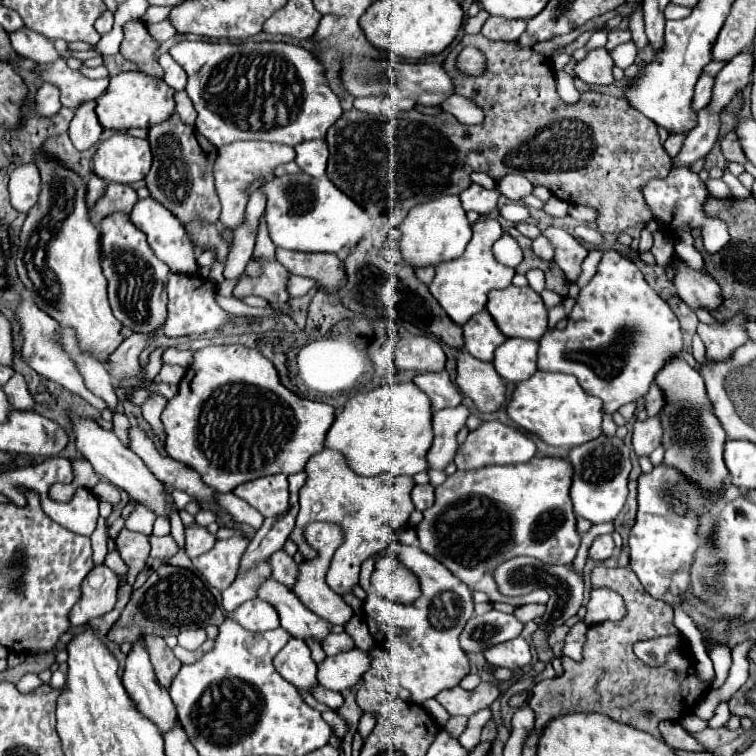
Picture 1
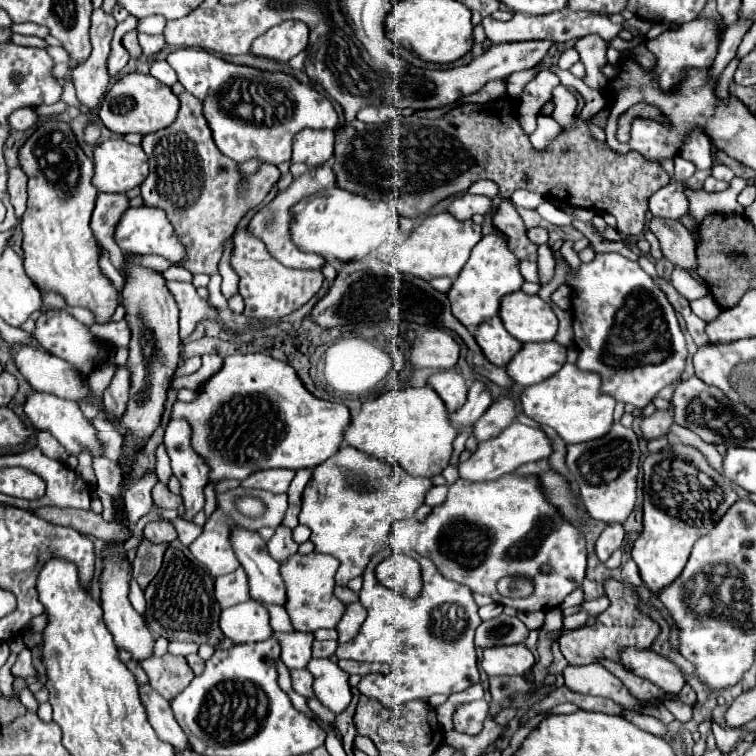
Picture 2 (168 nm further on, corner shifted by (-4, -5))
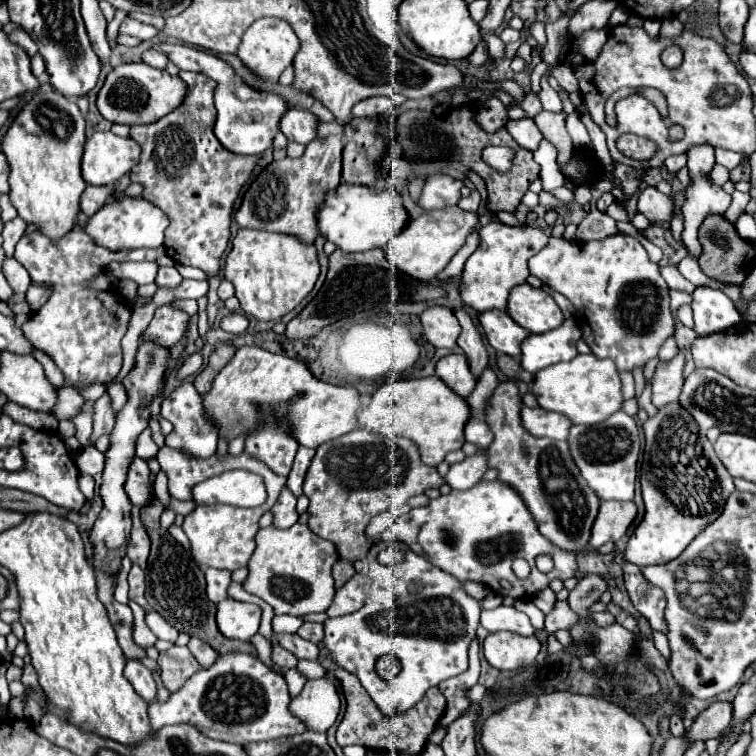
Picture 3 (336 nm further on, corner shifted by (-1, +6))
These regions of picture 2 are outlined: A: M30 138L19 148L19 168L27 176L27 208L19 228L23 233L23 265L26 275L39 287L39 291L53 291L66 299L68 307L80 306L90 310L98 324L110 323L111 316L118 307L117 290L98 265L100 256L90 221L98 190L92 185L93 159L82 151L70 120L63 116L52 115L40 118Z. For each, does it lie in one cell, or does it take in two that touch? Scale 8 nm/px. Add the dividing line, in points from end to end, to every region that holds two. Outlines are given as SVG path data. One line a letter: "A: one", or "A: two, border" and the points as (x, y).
A: one

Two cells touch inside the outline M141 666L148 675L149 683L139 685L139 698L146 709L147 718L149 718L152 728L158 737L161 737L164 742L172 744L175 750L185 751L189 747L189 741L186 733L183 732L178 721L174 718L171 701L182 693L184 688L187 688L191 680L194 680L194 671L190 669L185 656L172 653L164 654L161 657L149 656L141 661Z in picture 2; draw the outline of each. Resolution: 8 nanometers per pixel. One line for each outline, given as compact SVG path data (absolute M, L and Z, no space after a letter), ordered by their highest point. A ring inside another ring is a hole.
M172 653L161 657L149 656L141 661L141 666L148 675L150 687L169 701L182 693L195 677L185 656Z
M140 684L139 698L147 712L147 718L158 737L172 744L177 751L185 751L189 747L186 733L175 720L171 710L171 701L155 692L148 684Z

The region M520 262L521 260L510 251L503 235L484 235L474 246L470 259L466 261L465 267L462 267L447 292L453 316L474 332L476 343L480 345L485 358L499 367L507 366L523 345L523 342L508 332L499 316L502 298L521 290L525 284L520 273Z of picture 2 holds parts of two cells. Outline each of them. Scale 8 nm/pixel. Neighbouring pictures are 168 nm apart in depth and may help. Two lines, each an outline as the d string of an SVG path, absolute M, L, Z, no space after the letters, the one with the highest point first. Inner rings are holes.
M497 233L484 235L474 246L470 259L466 261L465 267L462 267L462 271L447 292L453 316L473 331L482 322L499 315L502 298L521 290L525 284L520 273L520 262L521 260L510 251L503 235Z
M499 315L482 322L473 332L485 358L495 366L507 366L522 349L523 342L508 332Z

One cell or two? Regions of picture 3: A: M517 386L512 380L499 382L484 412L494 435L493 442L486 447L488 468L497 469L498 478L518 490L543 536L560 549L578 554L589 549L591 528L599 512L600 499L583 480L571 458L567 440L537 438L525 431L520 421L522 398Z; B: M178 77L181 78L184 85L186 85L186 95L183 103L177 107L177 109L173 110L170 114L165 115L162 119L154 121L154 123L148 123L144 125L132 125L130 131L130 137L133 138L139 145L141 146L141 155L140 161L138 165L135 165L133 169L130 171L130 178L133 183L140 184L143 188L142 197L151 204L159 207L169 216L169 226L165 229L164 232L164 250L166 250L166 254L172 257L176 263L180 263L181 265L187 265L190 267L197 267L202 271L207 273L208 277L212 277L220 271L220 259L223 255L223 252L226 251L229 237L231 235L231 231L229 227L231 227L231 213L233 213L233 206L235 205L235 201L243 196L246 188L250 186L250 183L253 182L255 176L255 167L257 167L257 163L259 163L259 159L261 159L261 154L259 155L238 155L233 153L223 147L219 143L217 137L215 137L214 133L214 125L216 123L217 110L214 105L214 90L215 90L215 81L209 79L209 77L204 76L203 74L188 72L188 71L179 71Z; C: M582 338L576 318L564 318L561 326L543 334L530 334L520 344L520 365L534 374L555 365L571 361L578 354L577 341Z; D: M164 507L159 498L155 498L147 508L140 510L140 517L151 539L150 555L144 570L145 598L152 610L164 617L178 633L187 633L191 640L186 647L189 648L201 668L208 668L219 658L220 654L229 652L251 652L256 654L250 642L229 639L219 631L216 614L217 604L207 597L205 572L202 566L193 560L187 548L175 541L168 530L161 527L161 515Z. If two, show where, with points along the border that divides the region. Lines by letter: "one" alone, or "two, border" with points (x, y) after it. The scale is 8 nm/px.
A: one
B: one
C: one
D: two, border (191, 638), (196, 635), (219, 654)

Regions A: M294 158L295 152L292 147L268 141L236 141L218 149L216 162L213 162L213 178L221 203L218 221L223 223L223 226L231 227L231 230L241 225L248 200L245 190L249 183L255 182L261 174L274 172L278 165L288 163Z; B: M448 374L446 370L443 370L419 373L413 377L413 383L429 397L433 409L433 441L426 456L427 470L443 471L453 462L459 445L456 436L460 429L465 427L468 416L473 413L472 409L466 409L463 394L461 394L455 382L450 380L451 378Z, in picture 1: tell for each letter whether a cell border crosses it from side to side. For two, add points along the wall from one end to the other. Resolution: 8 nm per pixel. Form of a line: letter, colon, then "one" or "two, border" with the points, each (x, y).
A: one
B: two, border (463, 403), (456, 406), (445, 406), (433, 411)

